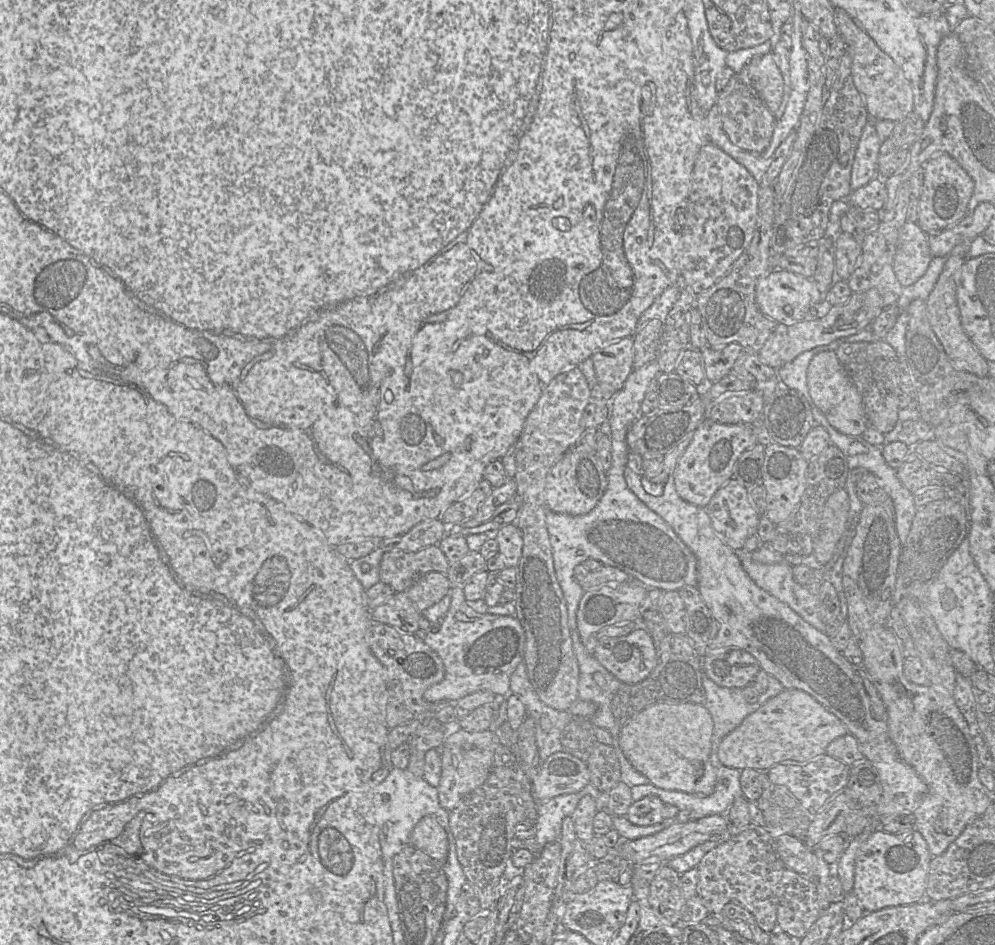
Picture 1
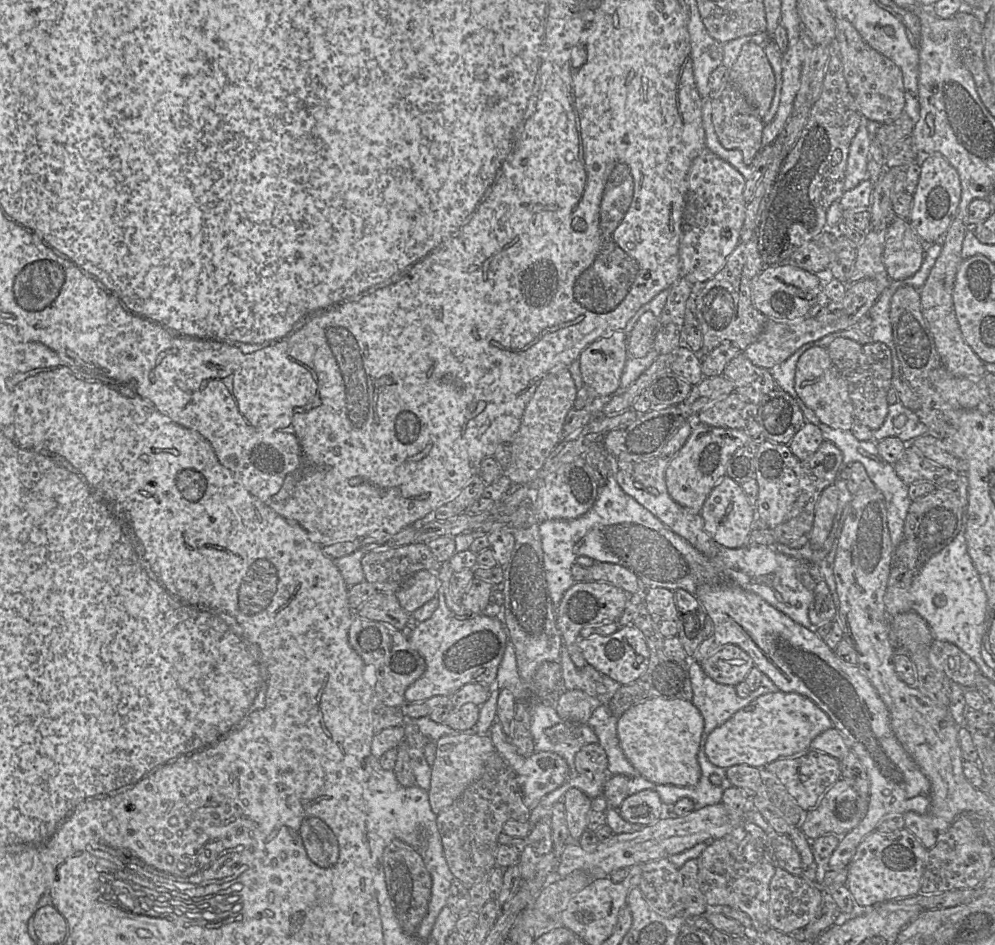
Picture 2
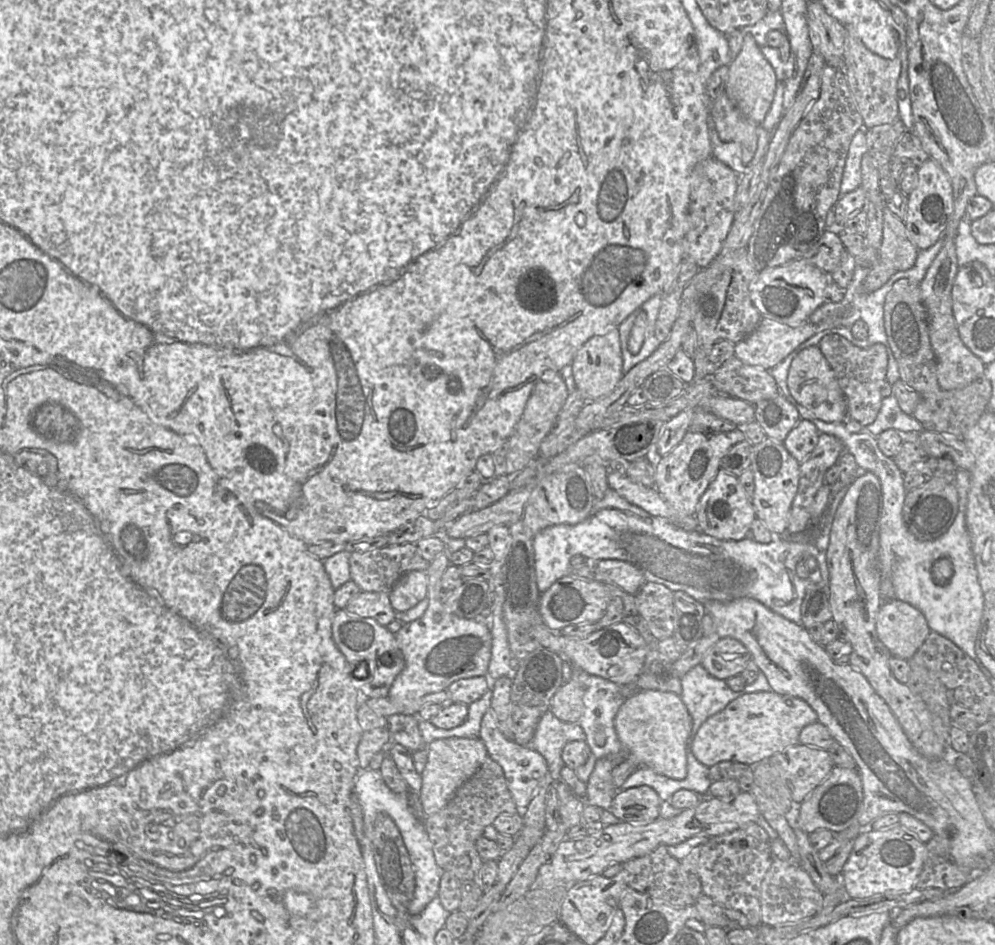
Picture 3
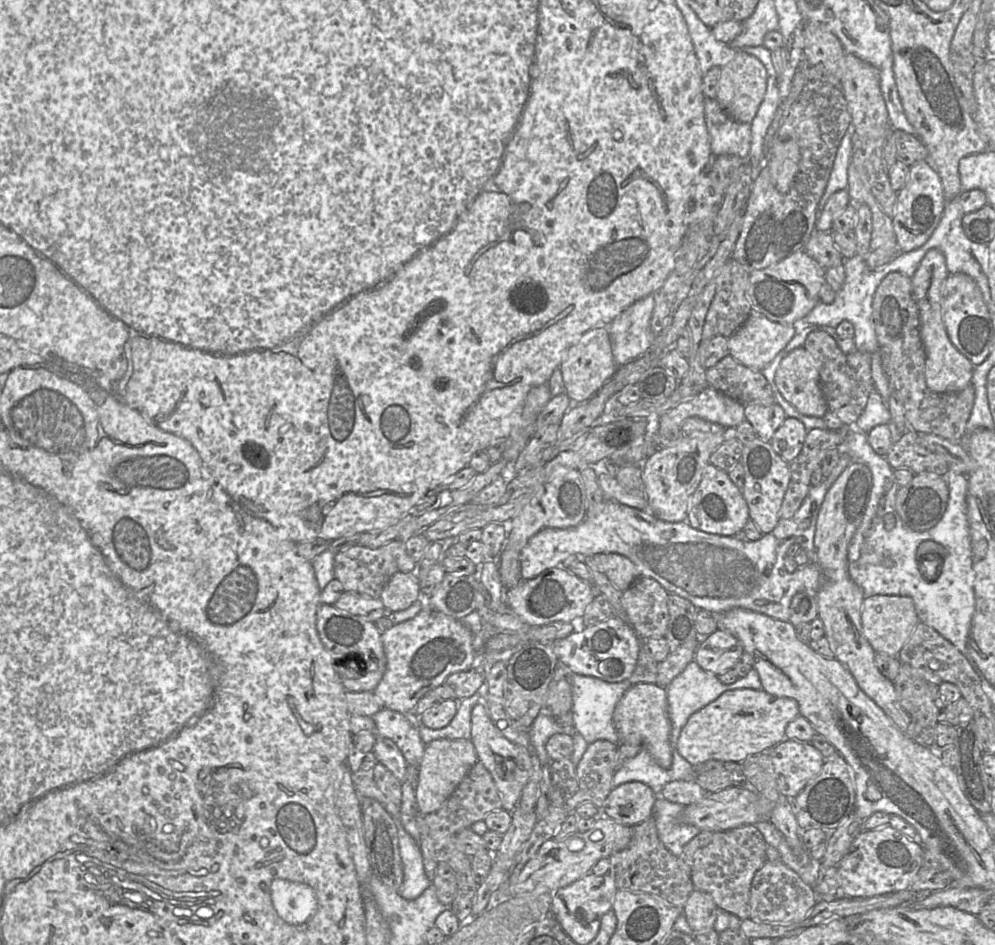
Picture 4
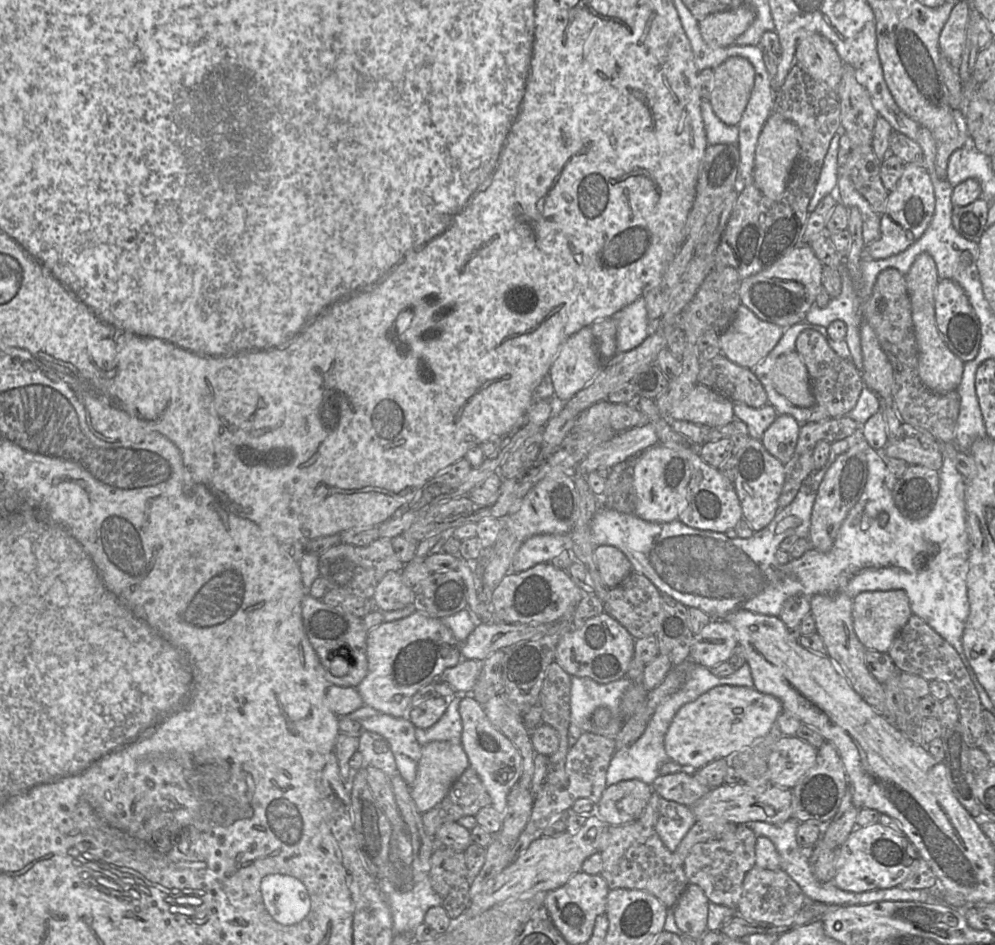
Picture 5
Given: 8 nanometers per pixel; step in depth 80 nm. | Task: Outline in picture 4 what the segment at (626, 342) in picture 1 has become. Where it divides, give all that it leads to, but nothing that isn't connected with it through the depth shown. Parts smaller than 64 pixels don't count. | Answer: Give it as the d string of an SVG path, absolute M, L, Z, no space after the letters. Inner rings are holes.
M594 328L585 332L569 347L558 367L562 374L564 392L572 404L591 399L613 377L617 368L608 328Z

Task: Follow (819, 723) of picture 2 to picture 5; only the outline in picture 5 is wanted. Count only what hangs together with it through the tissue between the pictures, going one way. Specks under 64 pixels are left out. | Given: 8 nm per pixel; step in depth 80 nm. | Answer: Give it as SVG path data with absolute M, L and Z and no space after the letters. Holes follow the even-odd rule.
M716 686L677 711L664 737L665 752L675 763L701 768L764 736L783 712L777 698L754 688Z

